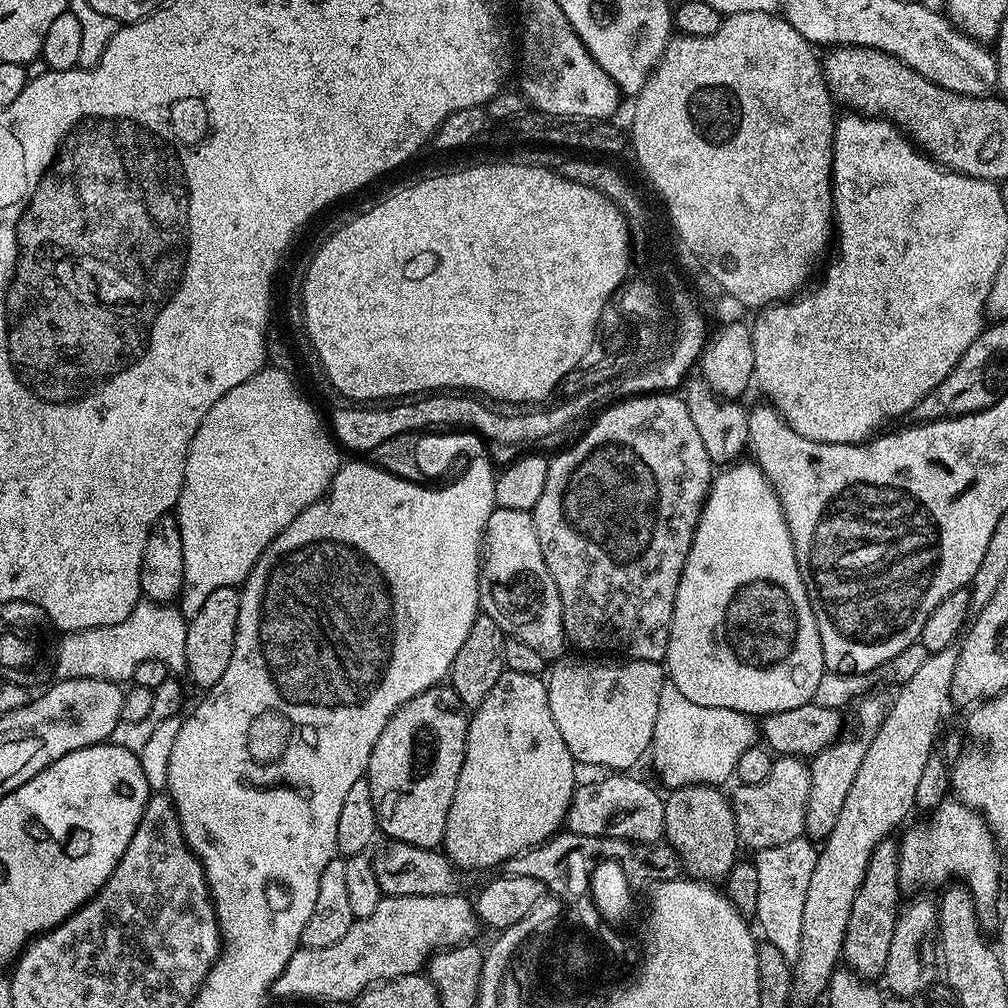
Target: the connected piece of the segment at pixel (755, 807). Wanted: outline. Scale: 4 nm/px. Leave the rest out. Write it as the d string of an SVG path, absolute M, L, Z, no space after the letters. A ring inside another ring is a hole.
M776 756L772 762L770 774L757 784L737 783L736 789L730 792L736 835L741 845L749 844L752 850L776 848L783 844L797 843L805 835L806 798L810 796L809 765L799 756Z

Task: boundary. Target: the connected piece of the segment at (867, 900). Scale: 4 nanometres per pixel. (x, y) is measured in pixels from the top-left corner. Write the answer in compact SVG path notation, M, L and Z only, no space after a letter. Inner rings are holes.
M889 838L880 843L874 850L874 854L870 854L870 862L866 866L862 886L858 886L858 894L854 894L850 922L846 922L842 960L857 976L880 978L884 975L884 967L890 958L890 938L894 938L898 905L902 900L898 878L899 857L900 849L895 839Z

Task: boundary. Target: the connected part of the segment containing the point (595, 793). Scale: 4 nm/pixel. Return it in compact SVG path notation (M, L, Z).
M608 774L597 784L581 783L568 807L566 828L583 836L607 836L614 840L634 840L655 844L664 835L664 801L644 780L632 774Z

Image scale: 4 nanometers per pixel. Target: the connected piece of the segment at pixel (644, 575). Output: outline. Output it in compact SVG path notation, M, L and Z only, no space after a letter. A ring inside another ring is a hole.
M641 394L605 407L596 417L597 420L581 434L577 444L570 445L565 452L549 459L546 486L542 489L542 498L538 498L535 508L531 511L532 521L536 527L538 542L542 546L546 570L550 570L558 586L558 594L562 598L562 626L567 643L571 647L573 644L576 647L573 649L584 654L619 654L629 660L660 662L668 655L670 622L674 618L674 598L678 594L678 582L682 578L682 570L690 554L696 523L708 496L714 465L706 454L706 446L702 446L702 438L690 418L690 410L686 410L686 402L679 395Z

